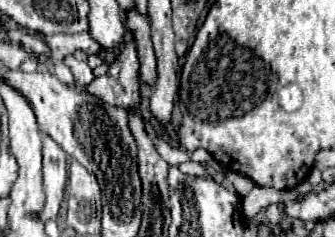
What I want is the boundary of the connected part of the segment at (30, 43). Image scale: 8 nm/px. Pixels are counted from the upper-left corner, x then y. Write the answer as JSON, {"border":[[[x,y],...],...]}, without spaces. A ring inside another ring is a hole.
{"border":[[[22,31],[20,43],[22,43],[22,47],[24,47],[26,51],[34,51],[34,53],[38,53],[38,55],[46,55],[46,45],[44,45],[44,41],[40,39],[40,35],[28,35],[26,31]]]}

